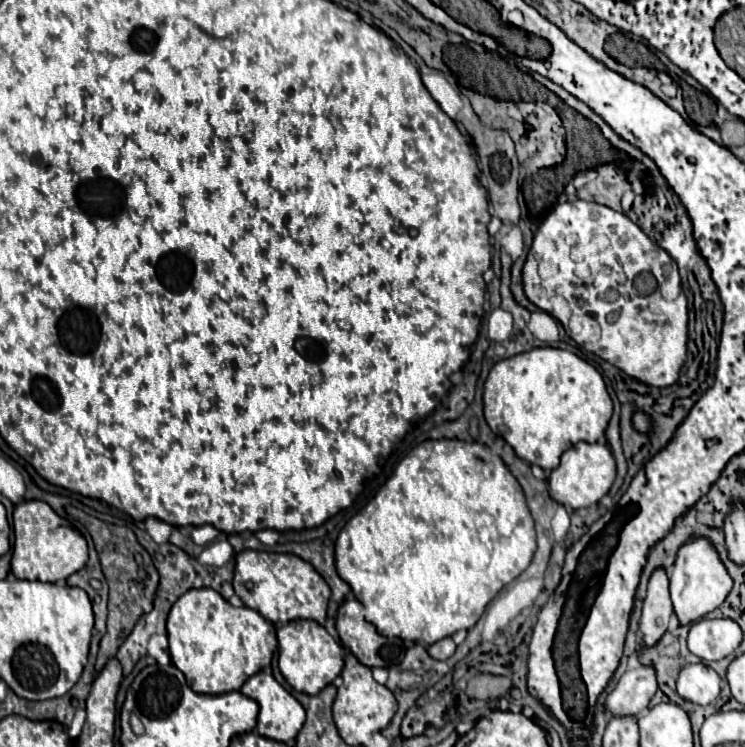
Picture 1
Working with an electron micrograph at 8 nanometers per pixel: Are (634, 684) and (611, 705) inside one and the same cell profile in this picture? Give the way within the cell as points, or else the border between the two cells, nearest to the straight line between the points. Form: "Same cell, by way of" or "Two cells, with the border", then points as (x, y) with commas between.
Same cell, by way of (622, 692)

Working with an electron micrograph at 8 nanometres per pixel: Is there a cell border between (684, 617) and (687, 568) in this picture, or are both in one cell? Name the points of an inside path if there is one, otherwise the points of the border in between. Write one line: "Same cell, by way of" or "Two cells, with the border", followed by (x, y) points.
Same cell, by way of (694, 583)

